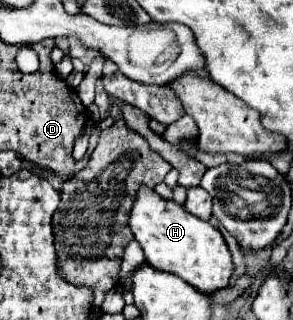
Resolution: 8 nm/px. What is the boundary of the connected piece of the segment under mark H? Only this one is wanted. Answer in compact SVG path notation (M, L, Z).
M141 189L137 201L133 203L129 225L145 251L147 263L157 271L177 275L205 295L211 295L213 291L225 289L229 285L233 277L231 253L219 229L209 221L193 217L175 201L161 199L153 189Z

